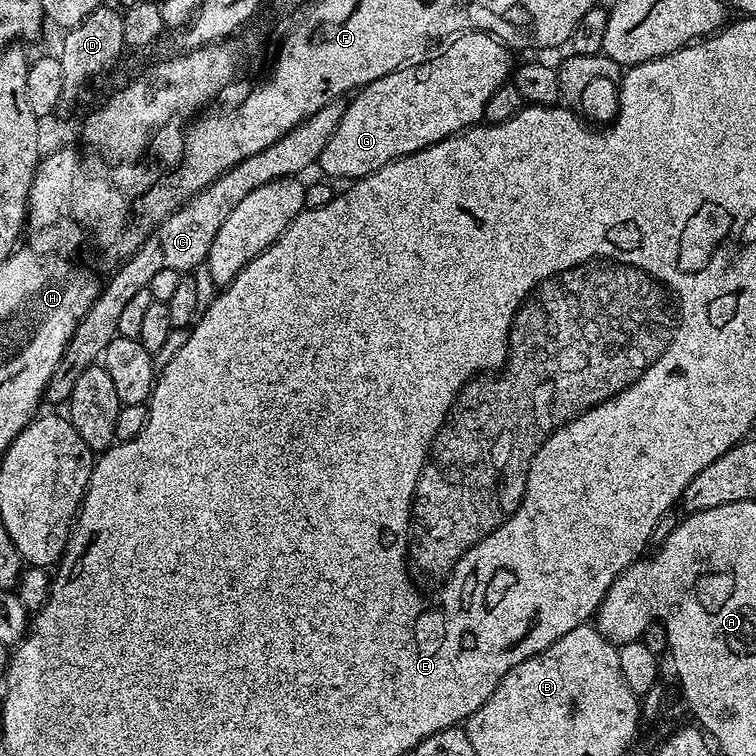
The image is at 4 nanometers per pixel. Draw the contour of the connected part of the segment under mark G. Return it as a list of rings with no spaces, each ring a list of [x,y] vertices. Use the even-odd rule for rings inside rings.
[[[462,32],[444,47],[448,46],[449,48],[442,49],[440,53],[437,51],[427,62],[421,63],[417,76],[415,67],[402,67],[397,72],[370,82],[347,101],[341,121],[318,161],[318,167],[325,172],[321,172],[325,177],[333,181],[358,181],[400,156],[414,154],[483,121],[490,94],[494,94],[494,90],[498,90],[498,86],[502,86],[511,77],[514,67],[513,53],[508,45],[486,32]]]

